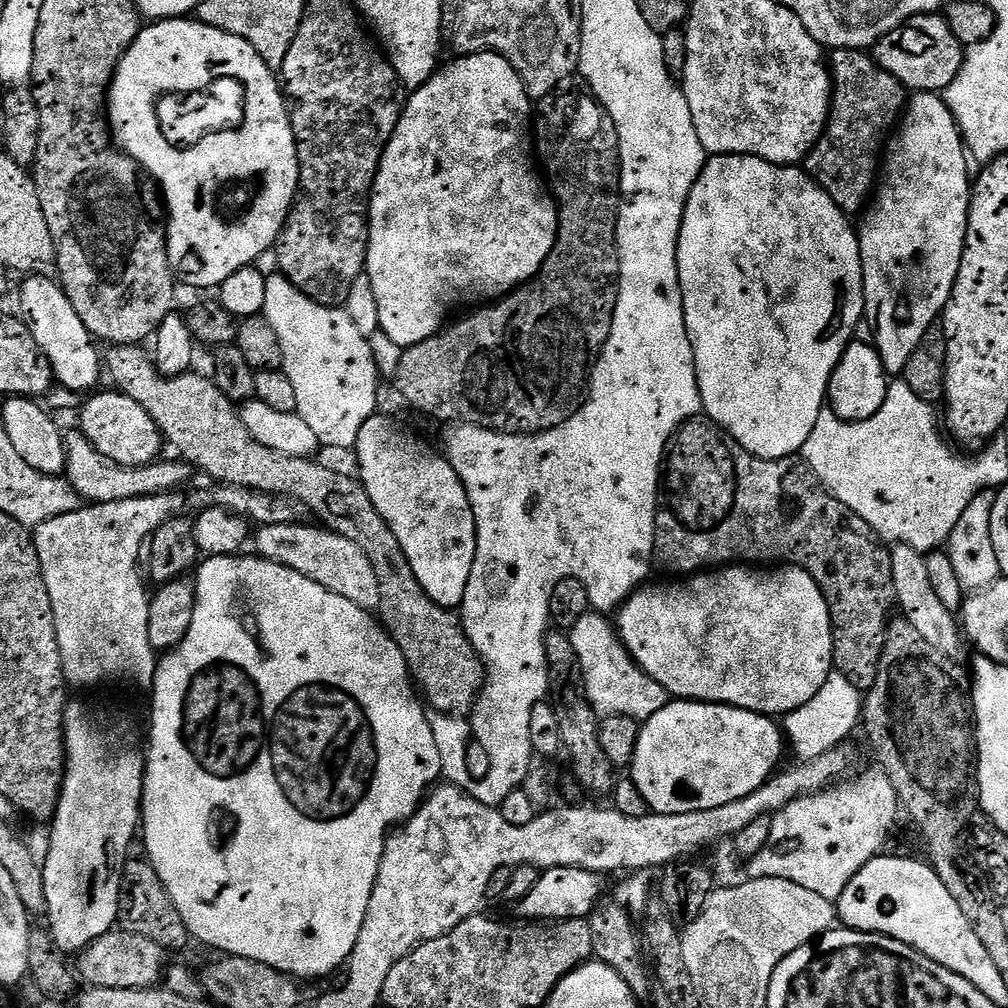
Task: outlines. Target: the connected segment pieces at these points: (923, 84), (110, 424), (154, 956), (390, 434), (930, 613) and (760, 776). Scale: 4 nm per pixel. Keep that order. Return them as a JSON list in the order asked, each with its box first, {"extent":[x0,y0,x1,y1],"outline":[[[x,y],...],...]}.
[{"extent":[870,14,965,94],"outline":[[[925,14],[912,16],[904,21],[902,26],[890,30],[890,34],[886,34],[872,45],[870,55],[878,62],[878,66],[882,66],[882,70],[894,74],[894,78],[898,78],[898,82],[902,82],[905,89],[911,90],[913,93],[935,92],[940,94],[950,86],[950,82],[954,82],[954,78],[958,78],[958,70],[964,65],[965,51],[965,45],[960,44],[958,38],[954,38],[954,30],[950,30],[943,15]]]},{"extent":[78,390,162,468],"outline":[[[115,390],[99,392],[89,395],[83,401],[83,407],[78,412],[79,431],[105,461],[120,464],[123,468],[141,468],[143,464],[153,463],[161,455],[162,445],[162,437],[154,418],[150,418],[150,414],[146,414],[146,410],[142,410],[134,398]]]},{"extent":[74,930,166,990],"outline":[[[113,930],[102,934],[102,938],[87,944],[84,951],[79,953],[77,960],[80,961],[74,964],[74,968],[79,979],[83,983],[85,980],[85,985],[88,988],[109,988],[110,990],[155,989],[161,983],[166,971],[164,956],[166,956],[165,949],[160,948],[158,942],[150,942],[150,938],[142,938],[142,934]]]},{"extent":[354,414,476,610],"outline":[[[375,414],[369,418],[358,433],[354,447],[356,464],[360,467],[358,479],[370,496],[374,509],[385,519],[394,532],[405,554],[406,562],[421,584],[422,590],[438,606],[449,610],[459,609],[464,601],[466,586],[470,582],[470,570],[476,553],[476,523],[470,498],[447,456],[423,444],[408,428],[403,428],[388,416]]]},{"extent":[890,544,962,657],"outline":[[[892,544],[890,551],[892,553],[892,573],[894,574],[894,590],[896,591],[896,603],[903,619],[910,622],[910,626],[914,626],[914,630],[918,630],[918,634],[922,634],[922,638],[926,638],[926,642],[930,642],[930,646],[934,646],[934,650],[938,650],[943,656],[959,657],[960,640],[962,644],[962,630],[958,625],[958,620],[954,617],[953,609],[942,606],[942,601],[938,599],[938,593],[934,591],[934,585],[930,582],[930,573],[926,570],[926,562],[924,556],[918,550],[914,550],[905,544]]]},{"extent":[630,698,786,814],"outline":[[[676,698],[641,723],[630,773],[641,798],[652,807],[649,809],[653,813],[690,814],[694,810],[714,810],[714,806],[726,806],[726,802],[754,794],[781,767],[783,752],[786,752],[786,737],[773,717],[731,708],[728,704]]]}]

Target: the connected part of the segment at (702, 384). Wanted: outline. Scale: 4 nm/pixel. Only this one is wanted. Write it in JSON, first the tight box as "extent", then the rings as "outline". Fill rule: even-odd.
{"extent":[676,156,865,460],"outline":[[[712,156],[701,170],[700,176],[694,182],[694,186],[688,195],[688,201],[684,207],[684,217],[680,227],[680,237],[676,247],[676,265],[678,266],[678,278],[680,279],[680,289],[682,290],[682,306],[684,307],[684,317],[686,318],[686,330],[690,338],[690,346],[694,350],[694,366],[696,367],[696,377],[698,378],[698,390],[700,391],[700,402],[702,412],[707,419],[714,421],[724,432],[729,432],[741,446],[750,454],[754,454],[763,460],[781,460],[787,456],[795,457],[803,449],[804,444],[810,438],[814,426],[818,422],[818,414],[825,411],[828,399],[828,383],[839,364],[839,360],[846,351],[848,344],[852,343],[856,334],[856,327],[860,320],[865,319],[864,315],[864,271],[862,270],[862,258],[860,257],[860,238],[854,224],[851,224],[849,213],[837,206],[834,198],[826,194],[812,181],[812,177],[800,166],[785,166],[783,164],[771,164],[757,156]]]}

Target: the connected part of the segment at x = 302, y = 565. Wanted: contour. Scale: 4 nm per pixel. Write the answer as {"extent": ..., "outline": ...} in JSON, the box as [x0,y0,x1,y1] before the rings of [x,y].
{"extent":[254,522,379,610],"outline":[[[301,522],[298,524],[265,524],[263,526],[257,527],[254,532],[254,540],[256,536],[256,548],[255,551],[259,555],[263,556],[265,560],[273,560],[279,564],[284,564],[290,570],[294,570],[298,574],[302,574],[306,578],[310,578],[310,582],[318,582],[318,586],[326,586],[326,590],[330,590],[334,594],[342,594],[342,598],[347,598],[349,602],[354,602],[354,606],[362,606],[363,608],[369,610],[376,610],[379,606],[378,602],[378,585],[377,579],[374,578],[374,569],[370,564],[370,559],[366,558],[362,550],[358,548],[353,542],[347,541],[346,538],[340,537],[338,533],[329,531],[328,528],[324,526],[317,526],[318,528],[307,528],[307,523]]]}

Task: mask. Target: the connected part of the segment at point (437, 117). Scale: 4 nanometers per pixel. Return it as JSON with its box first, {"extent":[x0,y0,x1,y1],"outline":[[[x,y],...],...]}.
{"extent":[366,50,560,350],"outline":[[[491,50],[464,54],[456,59],[460,60],[450,61],[445,68],[444,65],[437,67],[433,76],[407,97],[398,126],[390,142],[384,145],[380,169],[376,172],[376,181],[372,184],[370,203],[366,209],[368,214],[366,275],[370,278],[370,286],[374,286],[374,295],[378,298],[380,330],[385,332],[390,342],[394,342],[401,350],[418,342],[426,342],[426,338],[440,331],[449,323],[453,315],[451,312],[459,304],[473,300],[473,305],[484,306],[499,300],[501,296],[507,296],[527,280],[534,279],[540,267],[546,262],[550,250],[554,250],[560,225],[560,209],[556,207],[553,194],[538,172],[536,177],[536,172],[532,169],[532,160],[528,157],[528,148],[530,152],[534,144],[534,136],[530,131],[530,125],[534,120],[534,103],[522,86],[522,78],[518,78],[518,70],[510,66],[505,56],[500,56]]]}

